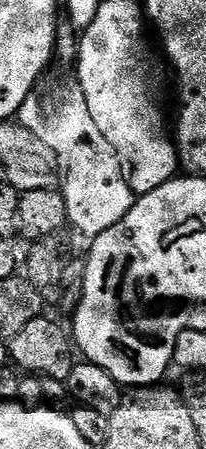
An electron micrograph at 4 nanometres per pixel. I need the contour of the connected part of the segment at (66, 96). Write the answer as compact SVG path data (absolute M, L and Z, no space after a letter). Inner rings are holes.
M78 86L61 89L47 105L38 100L38 95L31 95L19 107L17 120L40 136L57 154L67 219L80 237L105 234L105 230L117 226L117 222L129 214L137 197L123 174L124 163L117 150L109 146L109 138L97 130L97 122L93 122L93 114L89 114L89 106L85 106L85 94Z

